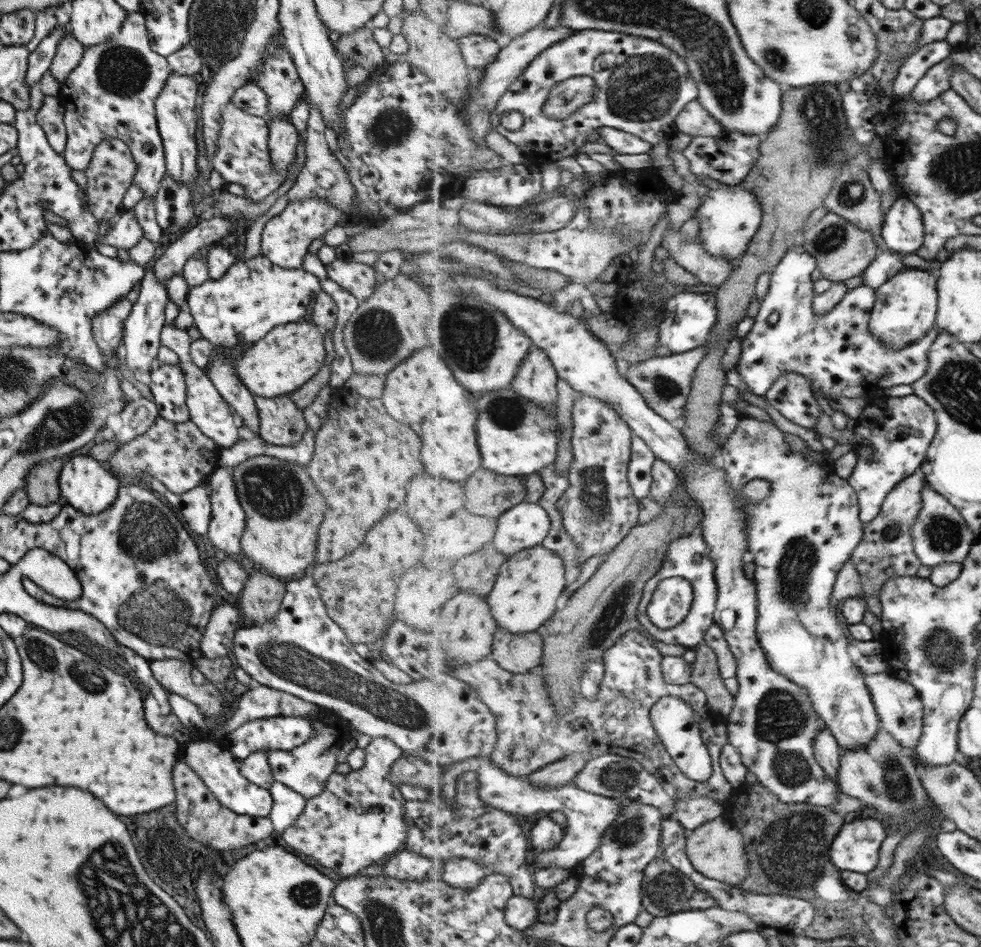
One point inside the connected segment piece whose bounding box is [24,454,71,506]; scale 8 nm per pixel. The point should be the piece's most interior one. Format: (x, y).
(41, 486)

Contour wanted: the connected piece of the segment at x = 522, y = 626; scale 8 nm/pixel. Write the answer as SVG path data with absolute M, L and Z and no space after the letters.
M535 545L508 557L489 596L497 624L516 635L523 635L538 631L549 623L557 612L557 600L567 588L565 568L564 558L543 545Z

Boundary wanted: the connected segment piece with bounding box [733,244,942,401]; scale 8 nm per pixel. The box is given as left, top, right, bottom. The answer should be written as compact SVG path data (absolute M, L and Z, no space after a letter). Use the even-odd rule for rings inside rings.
M804 245L794 246L772 273L769 294L759 302L759 313L754 318L753 327L741 340L742 348L738 363L733 372L744 382L745 389L759 397L765 397L773 383L787 376L789 372L803 374L805 378L812 381L812 390L817 390L819 397L824 400L835 400L835 398L859 399L870 395L876 389L891 388L892 386L913 385L927 374L930 368L931 346L937 342L941 329L936 326L922 340L915 342L905 349L891 349L879 340L870 328L870 320L878 300L875 288L865 284L854 287L847 291L844 299L829 313L818 316L814 311L814 282L811 280L811 271L817 263L815 256ZM773 312L778 312L779 319L771 325L767 320Z

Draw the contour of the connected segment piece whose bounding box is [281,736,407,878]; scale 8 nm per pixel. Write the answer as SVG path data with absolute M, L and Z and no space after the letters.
M383 736L370 739L363 749L363 766L346 774L331 773L323 790L317 796L306 799L303 812L300 816L295 817L295 822L291 826L287 826L281 833L281 840L285 844L289 844L288 849L311 857L342 878L363 873L367 866L375 864L387 856L395 855L402 850L403 841L407 835L407 824L403 820L402 809L405 800L400 795L398 787L389 782L387 778L391 765L402 754L401 749Z

